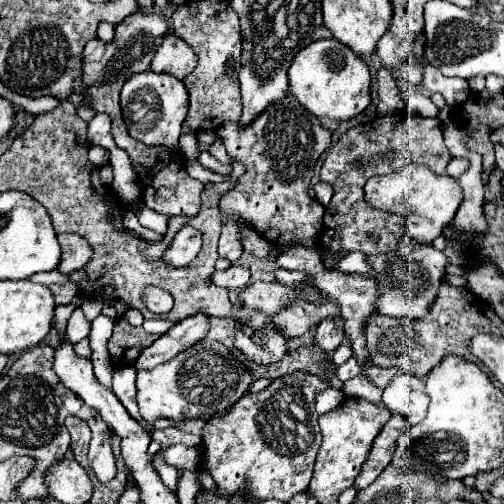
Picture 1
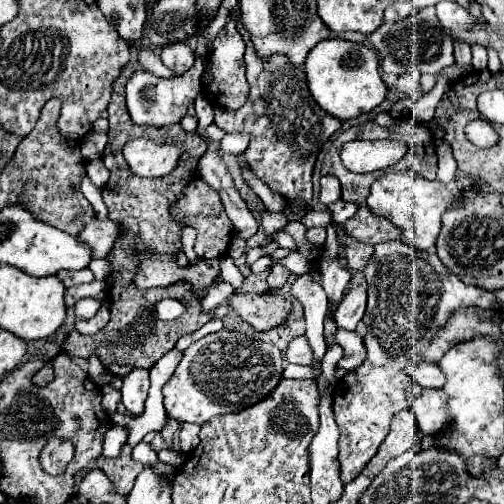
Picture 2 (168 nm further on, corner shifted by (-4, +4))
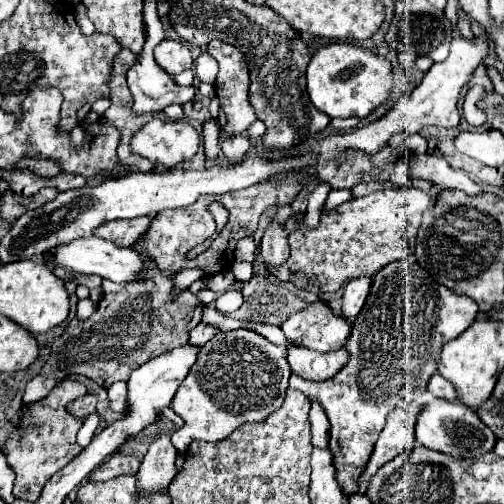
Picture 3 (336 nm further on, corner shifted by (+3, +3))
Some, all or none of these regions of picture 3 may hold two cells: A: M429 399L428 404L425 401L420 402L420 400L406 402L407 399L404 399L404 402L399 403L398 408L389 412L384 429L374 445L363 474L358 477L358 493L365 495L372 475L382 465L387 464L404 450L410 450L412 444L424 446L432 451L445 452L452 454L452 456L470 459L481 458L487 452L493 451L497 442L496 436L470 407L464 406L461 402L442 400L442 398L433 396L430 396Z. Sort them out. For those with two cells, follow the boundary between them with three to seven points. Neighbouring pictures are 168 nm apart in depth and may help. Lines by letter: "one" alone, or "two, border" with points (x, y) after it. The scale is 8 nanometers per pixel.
A: two, border (422, 402), (414, 425), (414, 441), (416, 443)

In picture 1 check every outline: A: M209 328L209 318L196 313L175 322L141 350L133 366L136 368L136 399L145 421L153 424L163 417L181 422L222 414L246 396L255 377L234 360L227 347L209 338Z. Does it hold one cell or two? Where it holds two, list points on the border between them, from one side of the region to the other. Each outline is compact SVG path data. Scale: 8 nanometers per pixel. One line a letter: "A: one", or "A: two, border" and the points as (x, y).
A: two, border (207, 336), (204, 336), (188, 348), (184, 348), (165, 363), (150, 369), (136, 370)

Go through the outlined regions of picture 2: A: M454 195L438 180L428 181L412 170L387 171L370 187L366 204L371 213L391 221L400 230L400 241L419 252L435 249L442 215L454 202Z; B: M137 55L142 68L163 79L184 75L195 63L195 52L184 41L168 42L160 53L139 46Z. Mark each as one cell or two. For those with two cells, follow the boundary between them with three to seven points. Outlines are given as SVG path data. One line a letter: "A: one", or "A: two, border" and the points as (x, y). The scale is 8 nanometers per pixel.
A: one
B: two, border (159, 53), (160, 60), (178, 75)

